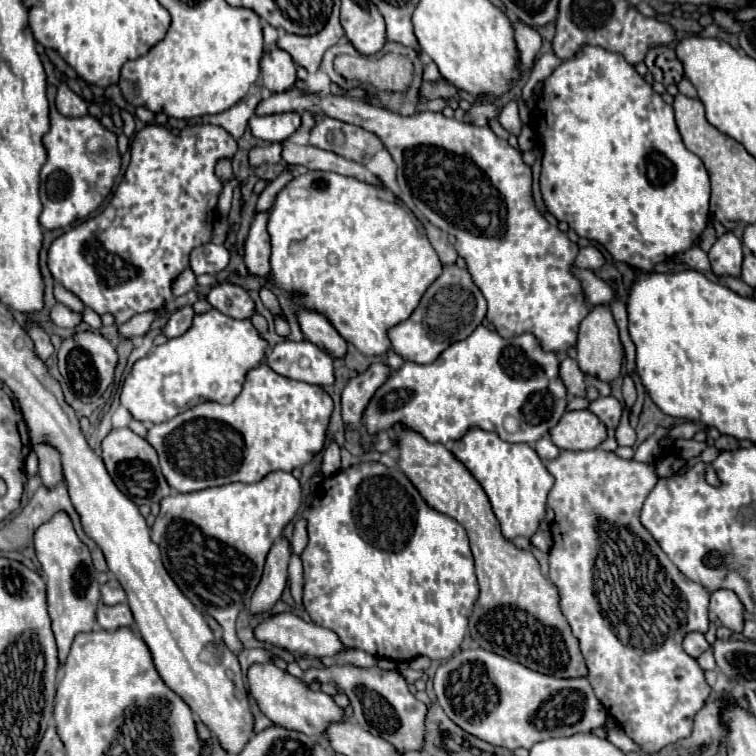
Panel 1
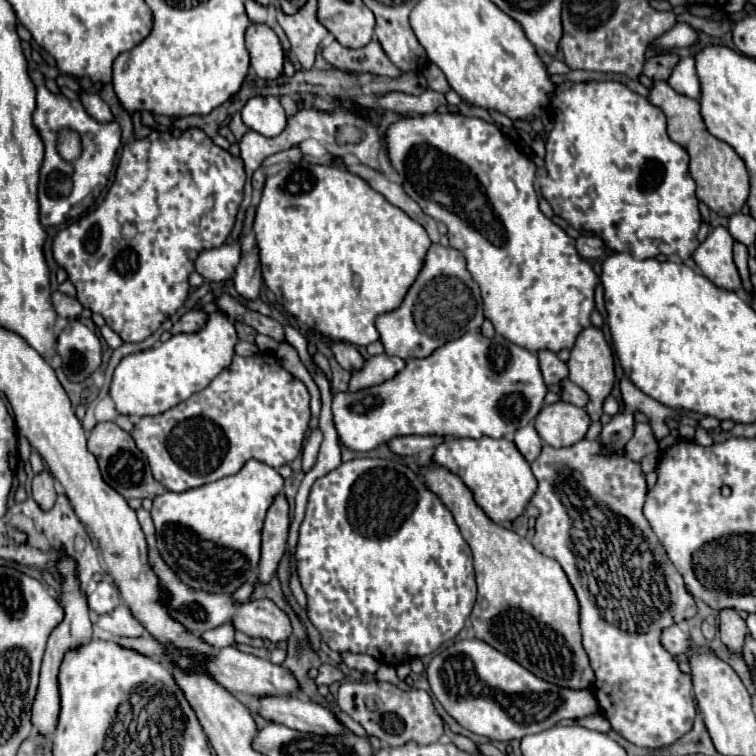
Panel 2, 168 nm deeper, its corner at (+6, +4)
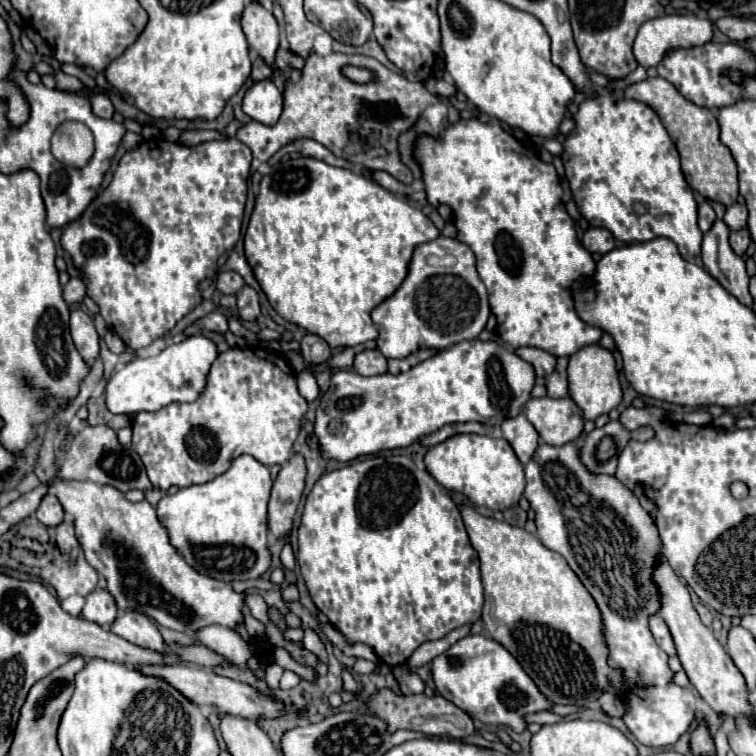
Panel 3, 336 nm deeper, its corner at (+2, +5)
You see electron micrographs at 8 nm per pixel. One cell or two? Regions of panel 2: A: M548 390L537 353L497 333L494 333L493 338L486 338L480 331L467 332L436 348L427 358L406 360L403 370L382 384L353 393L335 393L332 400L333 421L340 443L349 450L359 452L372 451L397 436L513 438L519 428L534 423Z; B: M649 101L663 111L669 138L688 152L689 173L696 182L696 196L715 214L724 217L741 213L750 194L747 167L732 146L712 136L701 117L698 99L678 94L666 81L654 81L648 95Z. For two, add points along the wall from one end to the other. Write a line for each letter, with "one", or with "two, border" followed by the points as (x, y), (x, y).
A: one
B: one

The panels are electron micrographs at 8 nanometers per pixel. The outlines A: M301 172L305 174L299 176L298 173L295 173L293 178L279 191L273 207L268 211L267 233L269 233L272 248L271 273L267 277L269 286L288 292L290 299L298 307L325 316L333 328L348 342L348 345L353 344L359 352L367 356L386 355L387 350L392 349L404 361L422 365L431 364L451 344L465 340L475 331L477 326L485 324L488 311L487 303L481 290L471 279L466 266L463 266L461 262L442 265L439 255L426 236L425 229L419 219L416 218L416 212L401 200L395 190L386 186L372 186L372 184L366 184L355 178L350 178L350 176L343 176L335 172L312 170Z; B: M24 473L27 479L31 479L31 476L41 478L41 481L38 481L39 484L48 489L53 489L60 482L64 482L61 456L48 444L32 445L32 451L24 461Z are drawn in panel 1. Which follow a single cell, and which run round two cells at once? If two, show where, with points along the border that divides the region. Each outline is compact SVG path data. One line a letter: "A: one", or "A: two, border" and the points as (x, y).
A: two, border (442, 265), (441, 272), (424, 290), (412, 312), (386, 332), (390, 348)
B: two, border (32, 451), (37, 456), (37, 476)

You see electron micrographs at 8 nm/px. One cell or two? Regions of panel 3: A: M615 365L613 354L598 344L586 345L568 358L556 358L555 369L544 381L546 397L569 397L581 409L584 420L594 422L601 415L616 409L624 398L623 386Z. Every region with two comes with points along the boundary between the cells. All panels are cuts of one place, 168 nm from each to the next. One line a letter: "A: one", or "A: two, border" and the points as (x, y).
A: two, border (568, 358), (565, 372), (569, 396)

